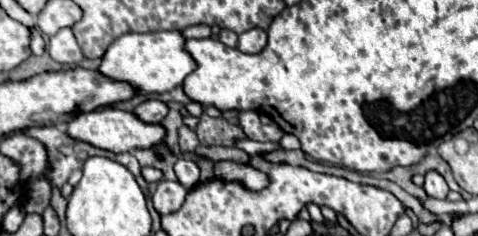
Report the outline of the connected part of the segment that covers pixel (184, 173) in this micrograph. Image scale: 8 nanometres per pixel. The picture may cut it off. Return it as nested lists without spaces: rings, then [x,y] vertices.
[[[179,157],[174,165],[177,178],[186,189],[193,187],[199,180],[200,169],[195,162]]]

